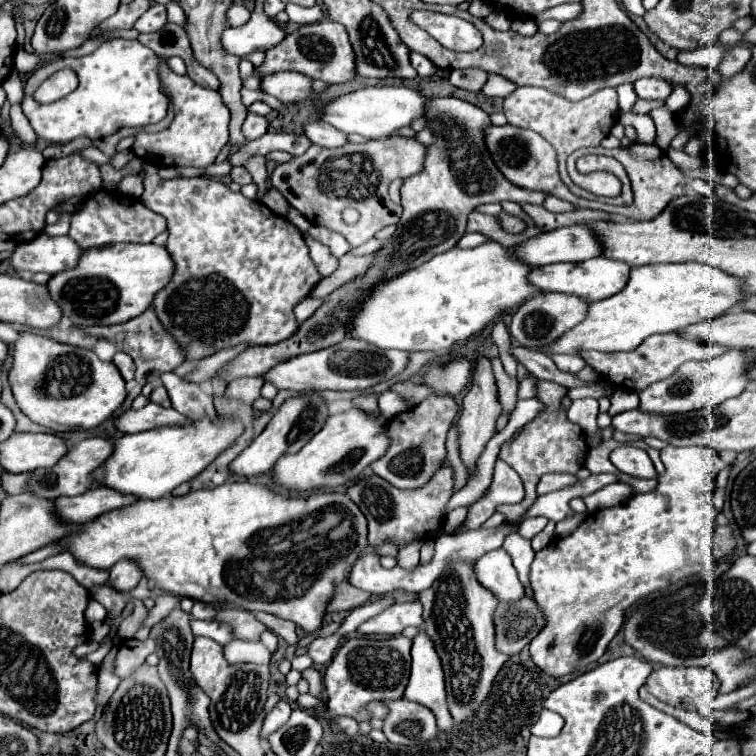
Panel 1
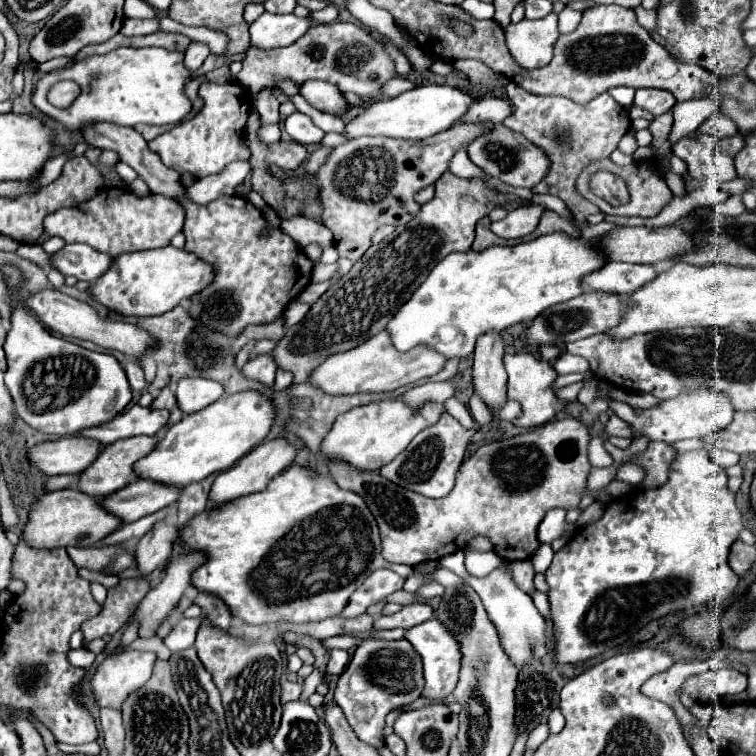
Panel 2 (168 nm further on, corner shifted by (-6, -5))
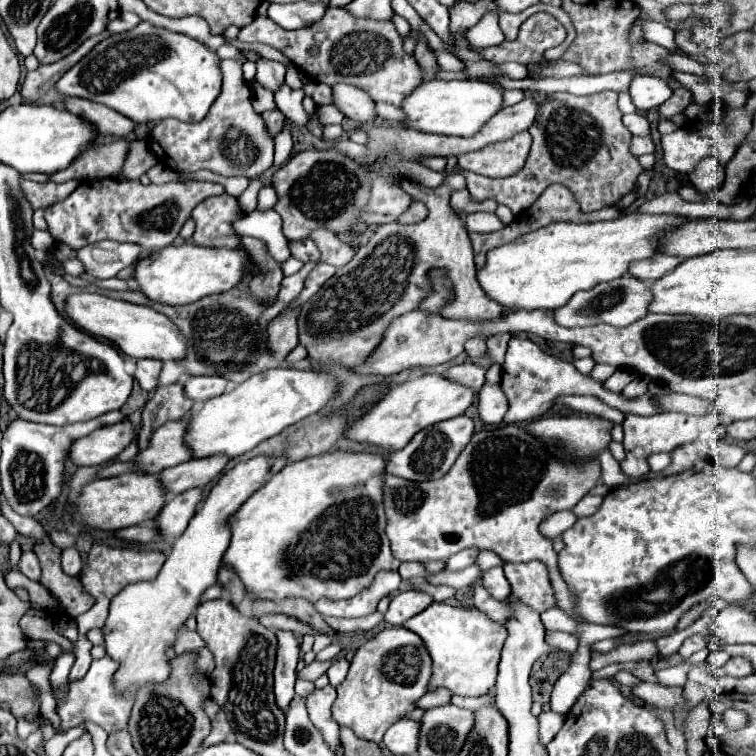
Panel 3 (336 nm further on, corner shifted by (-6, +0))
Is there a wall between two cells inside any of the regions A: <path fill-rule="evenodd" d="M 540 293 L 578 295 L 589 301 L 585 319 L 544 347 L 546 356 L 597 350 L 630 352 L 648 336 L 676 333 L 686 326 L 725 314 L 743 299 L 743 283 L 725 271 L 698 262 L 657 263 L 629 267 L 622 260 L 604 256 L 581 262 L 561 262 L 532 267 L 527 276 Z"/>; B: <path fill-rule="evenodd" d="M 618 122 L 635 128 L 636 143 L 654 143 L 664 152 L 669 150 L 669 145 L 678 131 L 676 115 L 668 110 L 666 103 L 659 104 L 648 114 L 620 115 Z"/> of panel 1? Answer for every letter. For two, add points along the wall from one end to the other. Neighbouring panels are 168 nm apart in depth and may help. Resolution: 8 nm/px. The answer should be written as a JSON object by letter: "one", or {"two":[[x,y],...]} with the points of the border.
{"A":{"two":[[631,267],[626,284],[617,293],[590,303]]},"B":{"two":[[648,114],[655,127],[654,142]]}}

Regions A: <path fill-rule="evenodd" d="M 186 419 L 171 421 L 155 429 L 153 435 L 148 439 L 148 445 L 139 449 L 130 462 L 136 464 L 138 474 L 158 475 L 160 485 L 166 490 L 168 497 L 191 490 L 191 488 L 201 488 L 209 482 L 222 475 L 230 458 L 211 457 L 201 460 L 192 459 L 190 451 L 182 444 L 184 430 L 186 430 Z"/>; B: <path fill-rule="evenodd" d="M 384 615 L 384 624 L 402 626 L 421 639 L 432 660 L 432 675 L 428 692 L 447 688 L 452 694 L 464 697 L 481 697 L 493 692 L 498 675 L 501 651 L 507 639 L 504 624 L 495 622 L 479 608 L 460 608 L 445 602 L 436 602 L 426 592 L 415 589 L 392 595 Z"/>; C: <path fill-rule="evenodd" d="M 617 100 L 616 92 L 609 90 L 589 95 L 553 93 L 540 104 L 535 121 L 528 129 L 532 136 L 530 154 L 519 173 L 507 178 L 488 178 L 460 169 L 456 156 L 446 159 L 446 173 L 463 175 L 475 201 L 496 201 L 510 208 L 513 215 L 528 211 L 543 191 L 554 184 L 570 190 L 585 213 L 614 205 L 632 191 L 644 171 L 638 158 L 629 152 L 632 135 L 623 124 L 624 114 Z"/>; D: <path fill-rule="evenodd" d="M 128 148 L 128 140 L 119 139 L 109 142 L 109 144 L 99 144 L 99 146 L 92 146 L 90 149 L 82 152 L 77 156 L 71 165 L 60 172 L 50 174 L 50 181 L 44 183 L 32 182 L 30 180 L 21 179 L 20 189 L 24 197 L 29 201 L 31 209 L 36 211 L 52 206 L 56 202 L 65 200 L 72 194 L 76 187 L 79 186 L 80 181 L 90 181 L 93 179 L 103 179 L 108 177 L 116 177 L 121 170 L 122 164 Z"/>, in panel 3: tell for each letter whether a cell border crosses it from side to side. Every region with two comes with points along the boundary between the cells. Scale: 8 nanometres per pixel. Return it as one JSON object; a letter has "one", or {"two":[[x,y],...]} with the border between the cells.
{"A":{"two":[[191,459],[166,467],[157,474]]},"B":{"two":[[433,600],[429,605],[407,619],[402,625]]},"C":"one","D":{"two":[[80,180],[72,178],[62,182],[50,181]]}}

